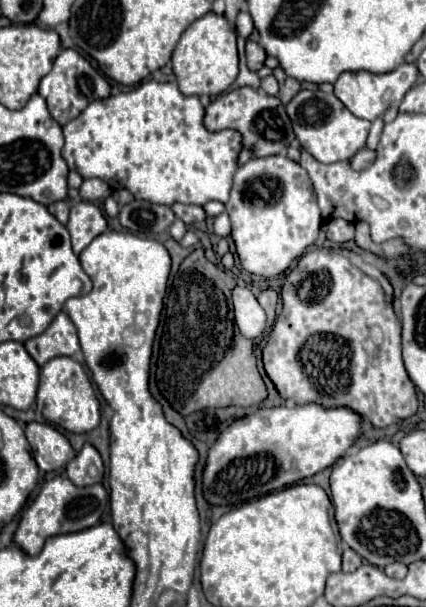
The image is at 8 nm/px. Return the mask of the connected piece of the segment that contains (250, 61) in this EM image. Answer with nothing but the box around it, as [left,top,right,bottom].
[247,42,265,70]

